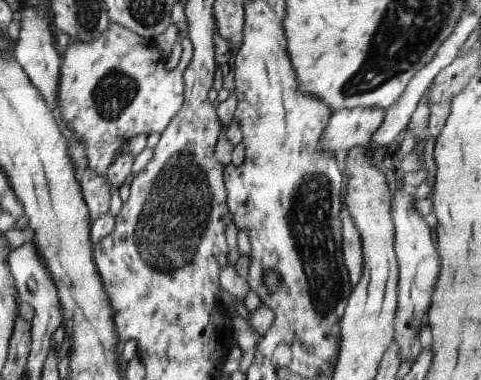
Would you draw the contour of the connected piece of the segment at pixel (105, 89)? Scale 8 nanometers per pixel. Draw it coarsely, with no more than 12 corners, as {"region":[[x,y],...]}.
{"region":[[110,23],[61,54],[61,120],[104,173],[185,101],[177,67]]}

